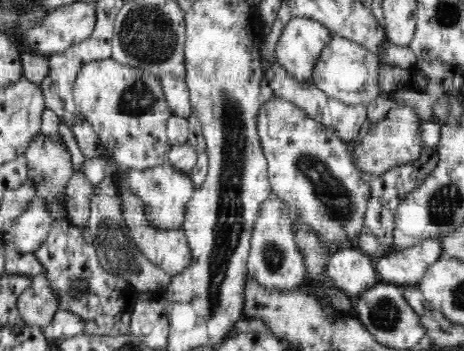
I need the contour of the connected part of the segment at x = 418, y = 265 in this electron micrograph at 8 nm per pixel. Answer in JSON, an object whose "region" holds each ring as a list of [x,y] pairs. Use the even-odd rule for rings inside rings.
{"region":[[[430,238],[413,248],[394,248],[388,255],[375,259],[381,283],[418,286],[428,271],[445,257],[441,241]]]}

